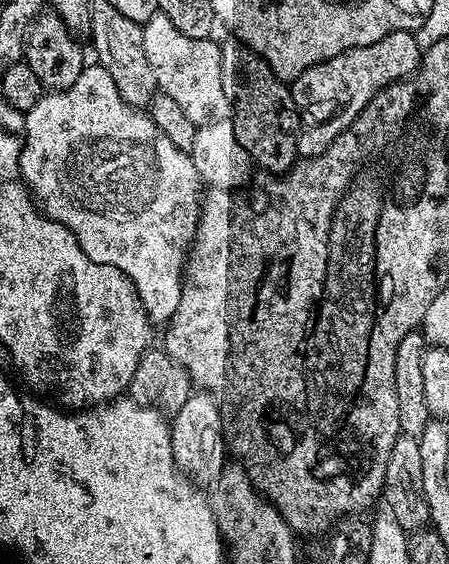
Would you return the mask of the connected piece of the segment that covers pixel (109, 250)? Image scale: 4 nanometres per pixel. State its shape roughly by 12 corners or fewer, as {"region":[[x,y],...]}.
{"region":[[86,66],[24,113],[21,179],[168,322],[192,155]]}

